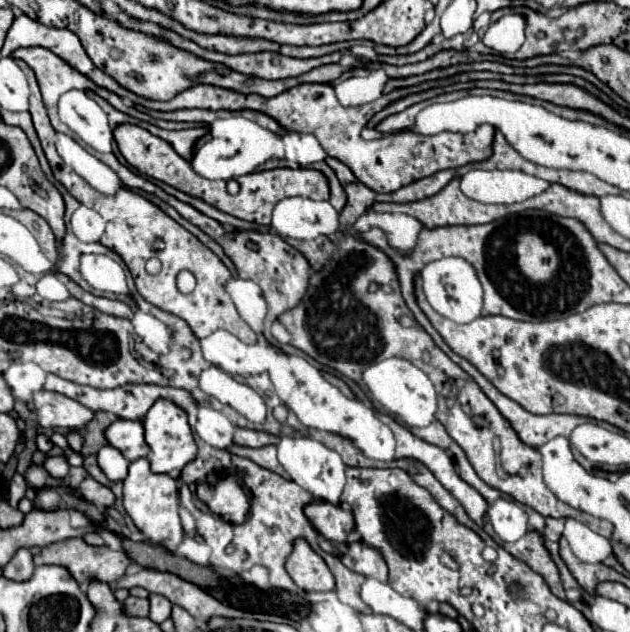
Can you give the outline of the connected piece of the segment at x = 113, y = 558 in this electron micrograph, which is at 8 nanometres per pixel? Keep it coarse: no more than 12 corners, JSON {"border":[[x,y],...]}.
{"border":[[83,539],[47,545],[35,565],[61,565],[85,589],[115,583],[131,559]]}

